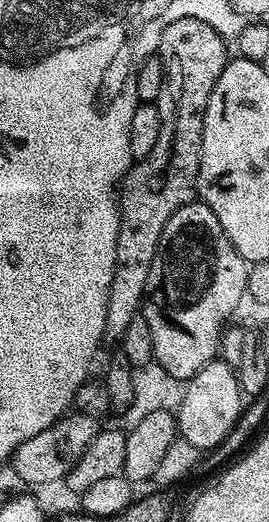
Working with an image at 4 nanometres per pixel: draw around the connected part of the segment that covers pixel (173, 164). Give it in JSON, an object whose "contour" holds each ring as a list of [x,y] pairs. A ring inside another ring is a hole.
{"contour":[[[179,18],[179,22],[171,22],[161,35],[159,59],[165,71],[165,85],[155,101],[159,110],[161,125],[159,126],[159,142],[157,150],[145,160],[138,160],[125,173],[125,179],[119,185],[119,234],[115,250],[115,274],[111,282],[111,290],[107,298],[107,322],[105,323],[105,340],[120,342],[123,334],[127,334],[127,326],[143,308],[145,299],[145,283],[151,274],[151,262],[157,253],[157,243],[163,234],[163,226],[184,204],[194,203],[197,196],[197,175],[201,161],[203,146],[203,118],[207,110],[207,102],[211,98],[211,90],[215,90],[215,82],[219,82],[219,74],[223,74],[227,63],[225,56],[226,37],[211,30],[207,22],[199,22],[199,18]]]}

